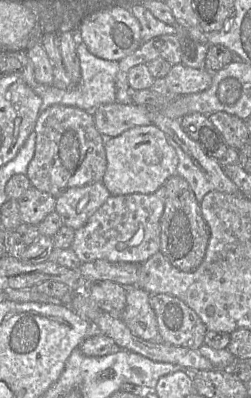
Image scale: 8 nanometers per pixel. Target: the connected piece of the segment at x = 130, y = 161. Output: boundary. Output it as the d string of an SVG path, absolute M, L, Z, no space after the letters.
M154 124L146 126L135 126L119 136L106 138L106 171L102 183L112 196L130 194L152 194L156 192L165 181L176 174L178 156L175 149L167 142L166 134Z

